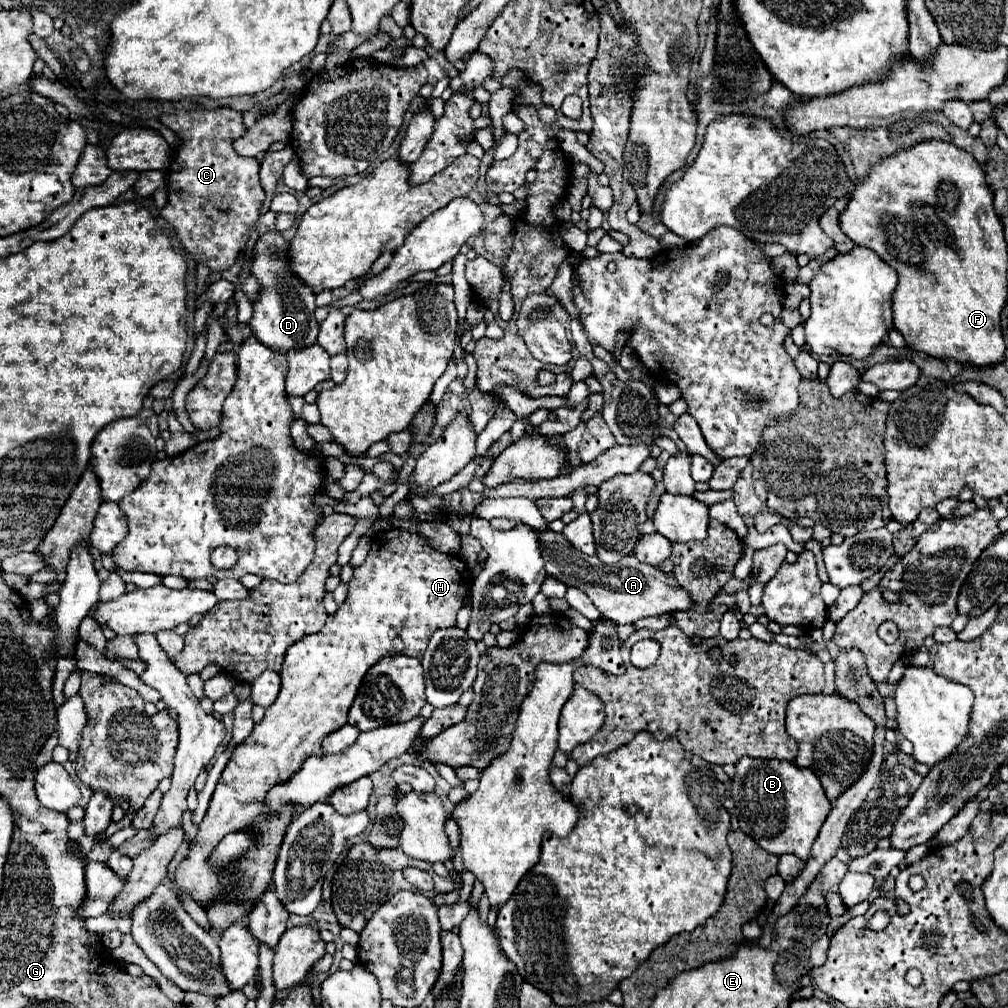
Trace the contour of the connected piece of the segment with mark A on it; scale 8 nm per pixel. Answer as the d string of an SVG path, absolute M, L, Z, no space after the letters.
M550 527L538 529L536 533L542 549L546 575L562 581L568 587L584 591L592 599L596 609L602 613L602 617L614 621L616 625L632 625L644 617L664 615L670 611L692 607L690 595L678 585L674 577L662 573L658 567L640 563L634 555L626 555L614 565L604 565L602 561L598 561L596 555L590 557L574 549L562 533L554 533Z

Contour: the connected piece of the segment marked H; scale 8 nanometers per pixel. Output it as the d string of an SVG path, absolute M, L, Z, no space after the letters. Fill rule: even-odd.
M388 529L372 537L372 549L366 561L358 569L354 569L354 577L348 583L346 601L338 607L334 615L328 617L320 633L300 639L286 651L284 665L280 671L282 689L278 699L266 709L264 719L254 725L250 737L246 737L246 741L238 749L234 749L226 769L222 771L216 791L210 799L206 817L198 827L198 835L192 841L184 861L170 877L170 887L174 887L176 897L182 899L182 895L188 893L200 907L208 907L210 903L224 897L234 897L238 903L258 901L258 897L262 897L262 893L272 883L272 871L282 845L282 837L286 835L286 829L296 813L292 805L286 805L286 809L282 811L270 809L266 805L268 791L278 783L286 783L302 767L306 757L324 755L322 737L346 725L348 709L358 693L358 687L366 671L378 659L388 655L398 655L398 653L422 659L422 653L434 629L454 627L456 613L464 605L470 593L470 587L472 587L472 575L466 563L456 555L442 555L440 551L434 551L420 535L408 533L404 529ZM234 831L250 831L254 835L254 851L246 851L244 857L238 857L232 865L228 865L222 871L214 869L208 863L214 847L222 841L224 835Z

